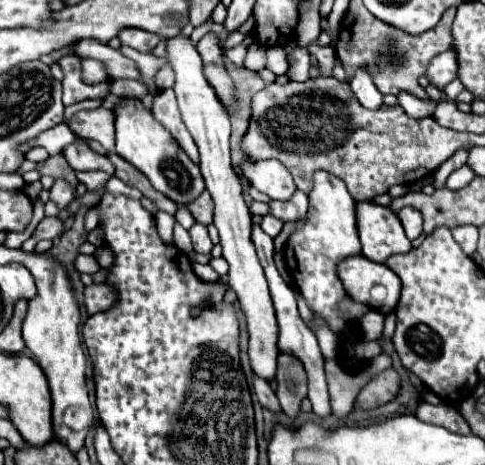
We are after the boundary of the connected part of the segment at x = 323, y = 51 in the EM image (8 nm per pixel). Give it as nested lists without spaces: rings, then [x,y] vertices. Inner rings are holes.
[[[313,42],[307,50],[311,50],[311,54],[317,58],[319,76],[331,76],[335,66],[335,50],[331,46],[317,46],[317,42]]]

